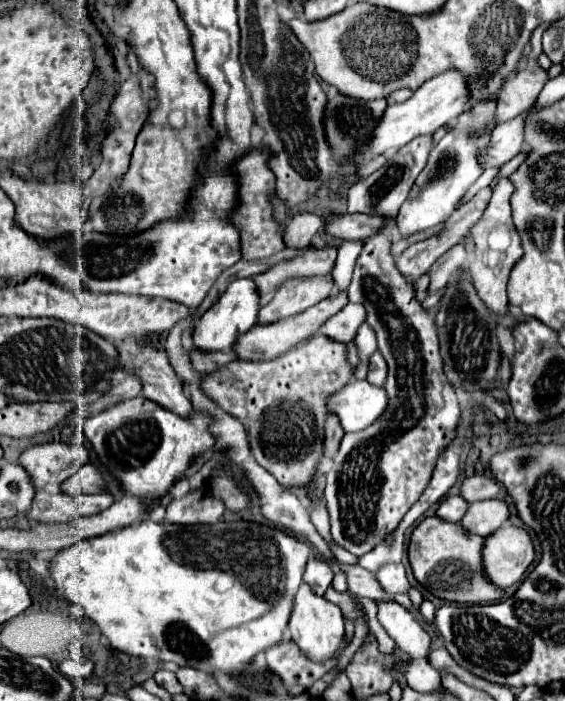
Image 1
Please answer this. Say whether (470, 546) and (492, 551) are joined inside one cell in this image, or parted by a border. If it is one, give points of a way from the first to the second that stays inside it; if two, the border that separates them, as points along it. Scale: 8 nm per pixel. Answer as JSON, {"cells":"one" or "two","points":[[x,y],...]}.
{"cells":"two","points":[[485,538],[481,550],[482,573],[485,575],[485,578],[491,584],[494,584],[494,587],[497,587],[499,590],[503,591]]}

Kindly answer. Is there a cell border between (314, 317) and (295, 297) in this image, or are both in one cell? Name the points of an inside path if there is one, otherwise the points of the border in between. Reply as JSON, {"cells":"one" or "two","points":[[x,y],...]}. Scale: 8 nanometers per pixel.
{"cells":"two","points":[[257,322],[273,323],[278,322],[280,319],[298,315],[298,313],[303,313],[306,309],[326,300],[336,291]]}

